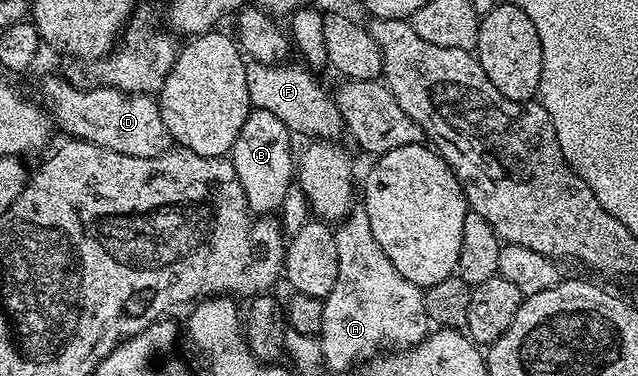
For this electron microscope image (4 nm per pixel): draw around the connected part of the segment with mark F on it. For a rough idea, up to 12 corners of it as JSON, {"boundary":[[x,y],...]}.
{"boundary":[[249,61],[247,93],[289,131],[334,140],[333,95],[290,62]]}

